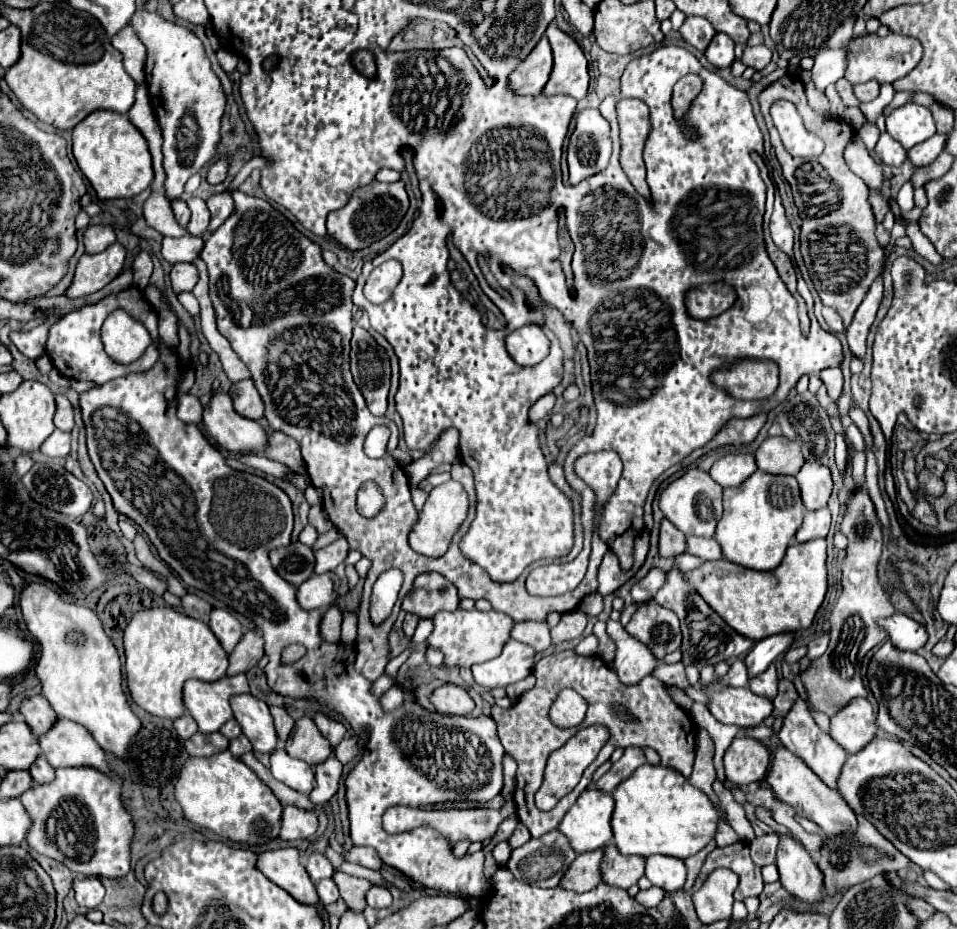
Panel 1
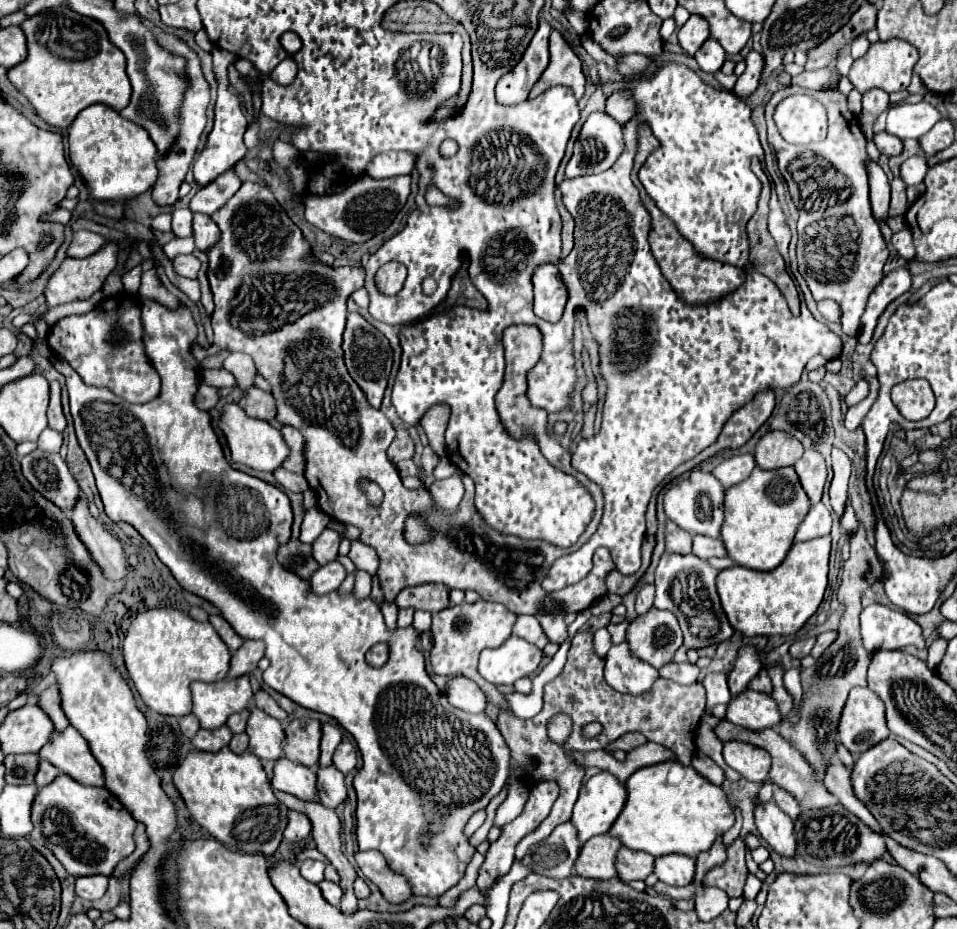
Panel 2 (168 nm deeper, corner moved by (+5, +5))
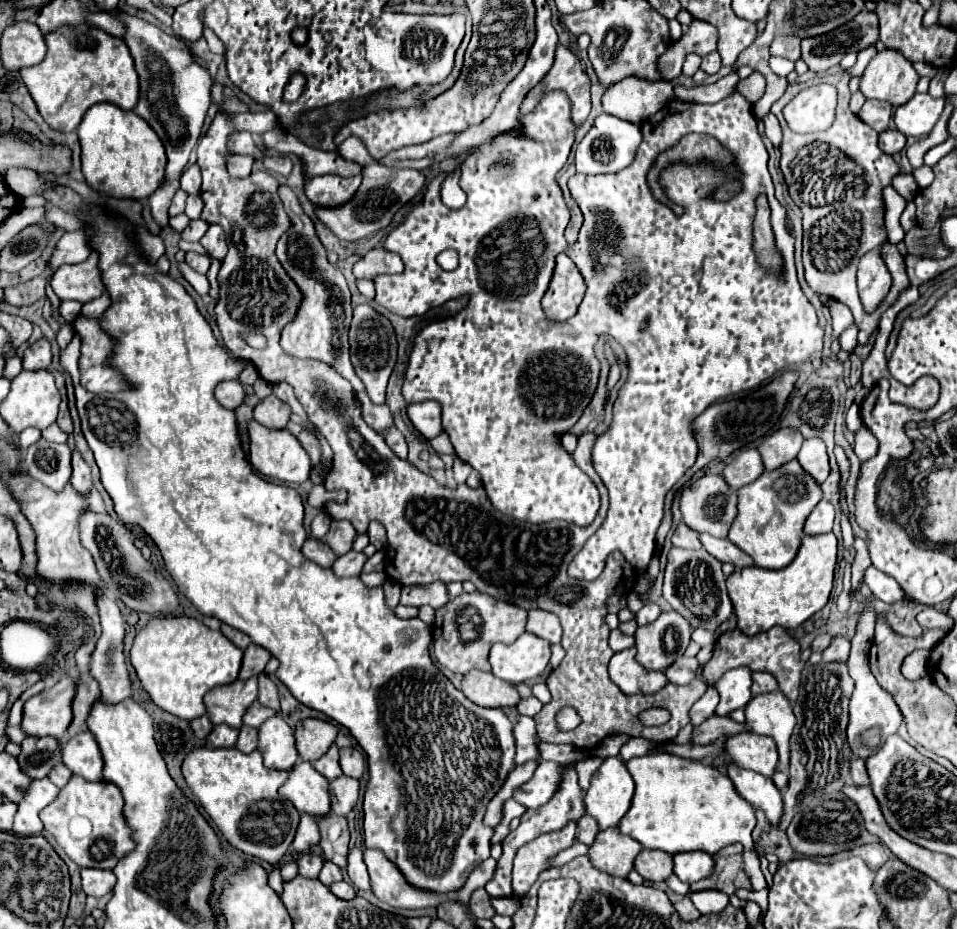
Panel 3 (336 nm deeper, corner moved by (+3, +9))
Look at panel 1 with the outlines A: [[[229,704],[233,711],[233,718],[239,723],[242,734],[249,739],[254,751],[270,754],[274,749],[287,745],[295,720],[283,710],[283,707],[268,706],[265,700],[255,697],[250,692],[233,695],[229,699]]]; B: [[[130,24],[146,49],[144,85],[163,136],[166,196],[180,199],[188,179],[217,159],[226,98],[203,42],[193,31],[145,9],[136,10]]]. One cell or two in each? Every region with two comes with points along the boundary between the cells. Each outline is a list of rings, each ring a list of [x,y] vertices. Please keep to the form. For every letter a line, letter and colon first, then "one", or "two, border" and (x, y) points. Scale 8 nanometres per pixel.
A: two, border (269, 706), (274, 726), (279, 746)
B: one

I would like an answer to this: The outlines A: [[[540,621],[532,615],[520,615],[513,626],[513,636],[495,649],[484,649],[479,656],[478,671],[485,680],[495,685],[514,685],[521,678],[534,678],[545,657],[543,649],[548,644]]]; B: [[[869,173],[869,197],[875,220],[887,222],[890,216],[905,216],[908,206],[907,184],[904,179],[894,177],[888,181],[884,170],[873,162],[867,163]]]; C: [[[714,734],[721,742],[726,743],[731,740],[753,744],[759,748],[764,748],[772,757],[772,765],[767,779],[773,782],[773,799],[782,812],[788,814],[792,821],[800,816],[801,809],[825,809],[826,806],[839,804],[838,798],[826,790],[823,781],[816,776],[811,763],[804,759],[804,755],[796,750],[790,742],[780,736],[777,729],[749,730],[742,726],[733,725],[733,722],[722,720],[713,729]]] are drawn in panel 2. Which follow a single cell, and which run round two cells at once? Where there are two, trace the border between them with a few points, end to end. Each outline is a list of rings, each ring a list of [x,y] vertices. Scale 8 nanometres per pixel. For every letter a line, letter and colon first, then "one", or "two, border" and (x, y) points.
A: two, border (513, 635), (518, 635), (542, 649)
B: two, border (889, 182), (890, 198), (889, 214)
C: two, border (775, 785), (785, 789), (802, 808)

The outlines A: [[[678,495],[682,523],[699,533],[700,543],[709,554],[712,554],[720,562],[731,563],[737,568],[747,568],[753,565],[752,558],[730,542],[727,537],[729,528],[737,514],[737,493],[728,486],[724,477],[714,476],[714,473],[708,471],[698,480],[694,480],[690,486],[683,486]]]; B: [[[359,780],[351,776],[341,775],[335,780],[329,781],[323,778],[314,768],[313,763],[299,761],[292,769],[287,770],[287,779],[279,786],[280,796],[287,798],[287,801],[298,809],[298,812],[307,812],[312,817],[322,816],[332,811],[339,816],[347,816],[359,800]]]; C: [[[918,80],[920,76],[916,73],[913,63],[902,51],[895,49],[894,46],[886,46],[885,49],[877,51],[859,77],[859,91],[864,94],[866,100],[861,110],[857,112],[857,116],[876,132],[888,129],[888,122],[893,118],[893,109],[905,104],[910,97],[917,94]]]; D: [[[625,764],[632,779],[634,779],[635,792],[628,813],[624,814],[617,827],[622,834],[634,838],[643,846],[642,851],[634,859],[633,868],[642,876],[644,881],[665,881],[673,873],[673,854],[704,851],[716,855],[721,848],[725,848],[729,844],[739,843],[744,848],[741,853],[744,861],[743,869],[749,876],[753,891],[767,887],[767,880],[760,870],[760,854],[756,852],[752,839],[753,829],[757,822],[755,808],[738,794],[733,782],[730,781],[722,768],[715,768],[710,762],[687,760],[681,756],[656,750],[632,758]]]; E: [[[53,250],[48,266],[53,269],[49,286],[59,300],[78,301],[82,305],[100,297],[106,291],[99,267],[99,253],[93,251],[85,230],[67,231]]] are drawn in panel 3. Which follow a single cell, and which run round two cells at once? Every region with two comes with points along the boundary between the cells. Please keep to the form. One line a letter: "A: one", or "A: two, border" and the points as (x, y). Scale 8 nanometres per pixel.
A: two, border (699, 533), (706, 532), (716, 537), (727, 537)
B: two, border (329, 781), (328, 792), (331, 810)
C: two, border (866, 99), (886, 100), (893, 108)
D: two, border (643, 849), (661, 849), (672, 854)
E: two, border (92, 250), (82, 261), (62, 263), (53, 271)

